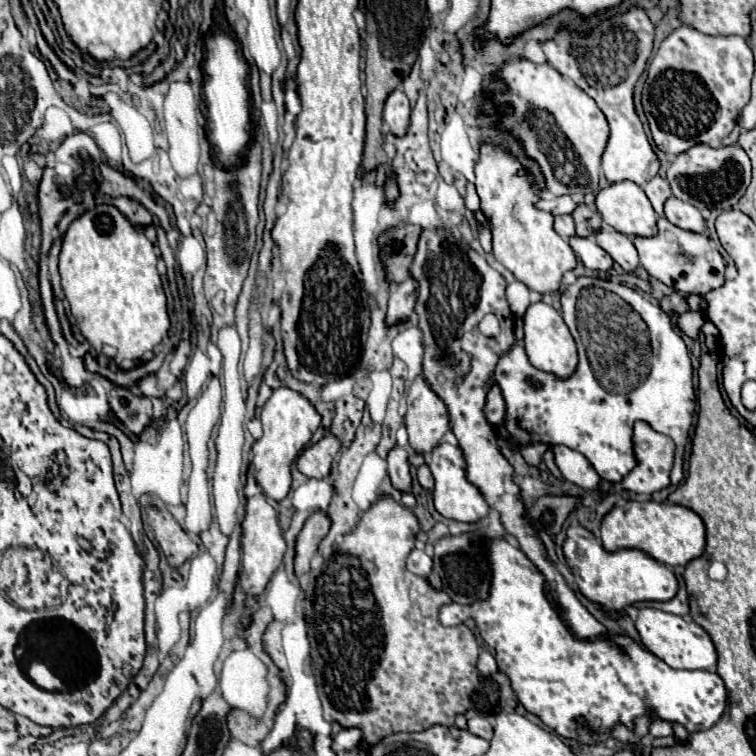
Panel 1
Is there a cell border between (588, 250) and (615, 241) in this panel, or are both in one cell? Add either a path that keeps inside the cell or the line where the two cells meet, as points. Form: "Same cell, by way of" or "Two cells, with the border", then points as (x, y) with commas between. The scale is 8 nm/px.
Two cells, with the border (593, 236), (594, 239), (597, 241), (597, 244), (601, 248), (603, 248), (605, 252), (608, 252), (611, 258), (613, 258), (615, 266)

